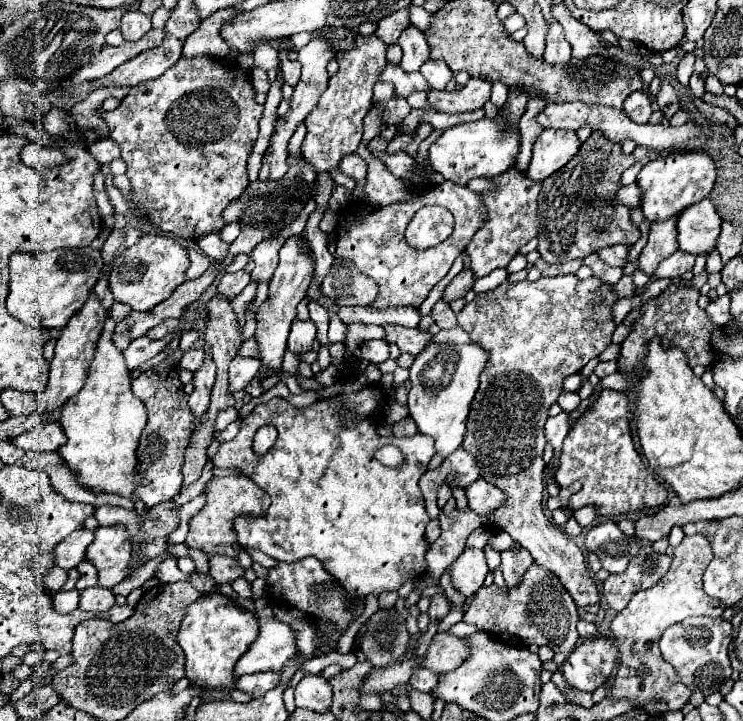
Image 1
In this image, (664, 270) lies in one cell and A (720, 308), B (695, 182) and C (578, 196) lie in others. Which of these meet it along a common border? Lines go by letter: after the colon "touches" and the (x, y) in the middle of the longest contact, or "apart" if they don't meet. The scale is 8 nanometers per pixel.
A: apart
B: apart
C: apart

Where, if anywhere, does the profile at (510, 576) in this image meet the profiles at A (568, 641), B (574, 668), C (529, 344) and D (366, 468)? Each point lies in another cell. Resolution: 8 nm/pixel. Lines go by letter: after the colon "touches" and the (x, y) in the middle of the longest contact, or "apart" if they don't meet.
A: touches (522, 577)
B: apart
C: touches (529, 553)
D: apart

